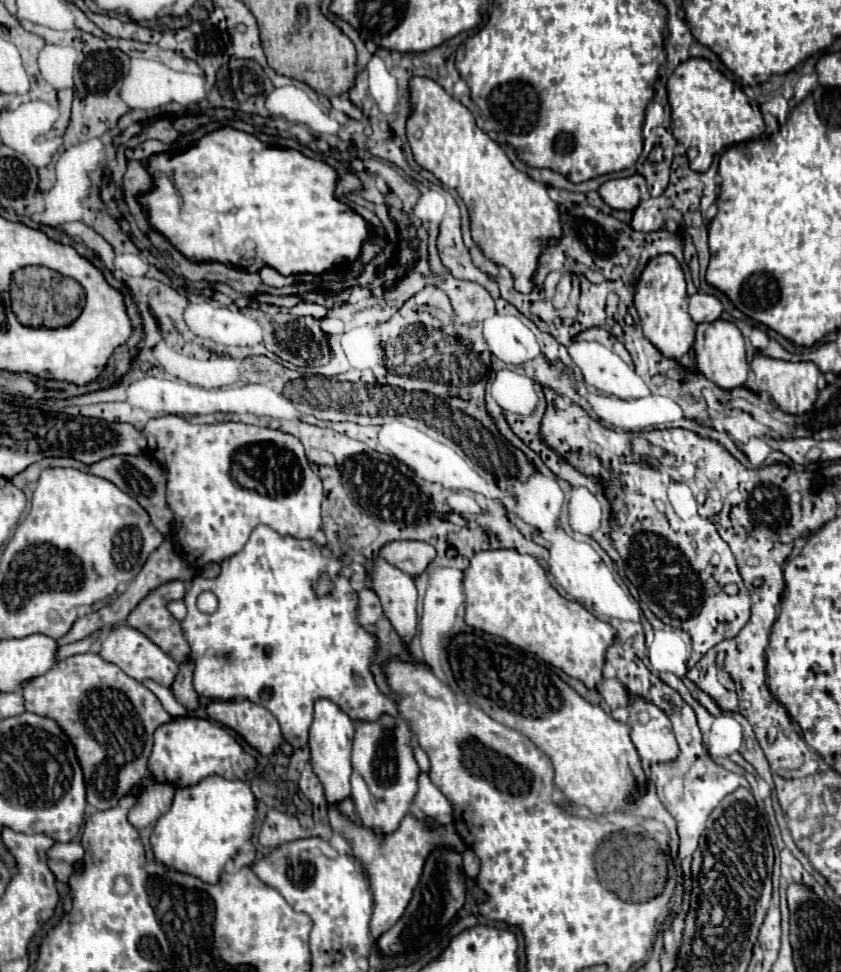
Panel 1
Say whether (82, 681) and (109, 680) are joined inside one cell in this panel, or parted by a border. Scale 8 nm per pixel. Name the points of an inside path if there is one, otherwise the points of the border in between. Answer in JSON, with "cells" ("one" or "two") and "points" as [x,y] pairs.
{"cells":"one","points":[[94,681]]}

